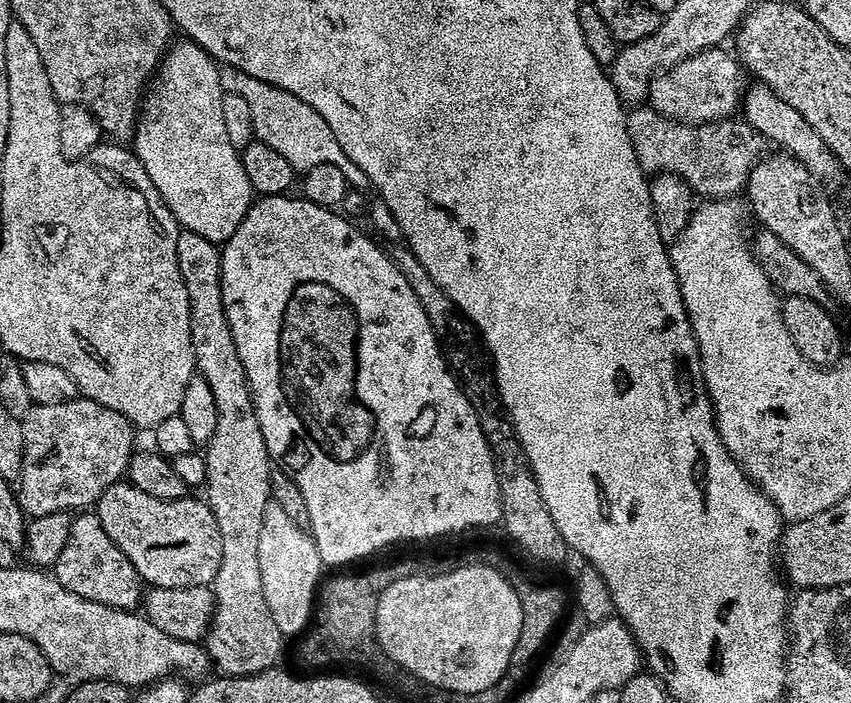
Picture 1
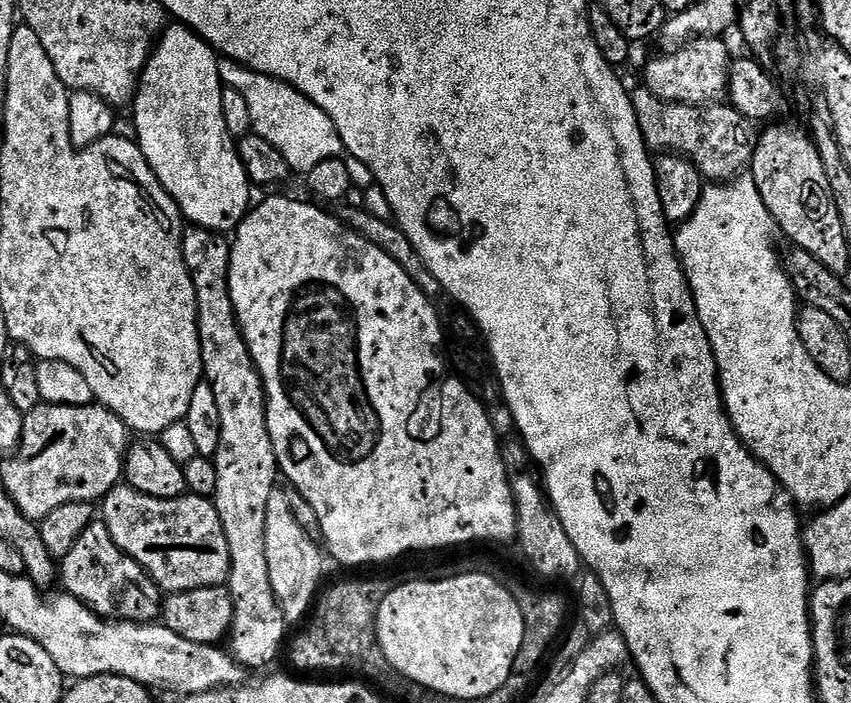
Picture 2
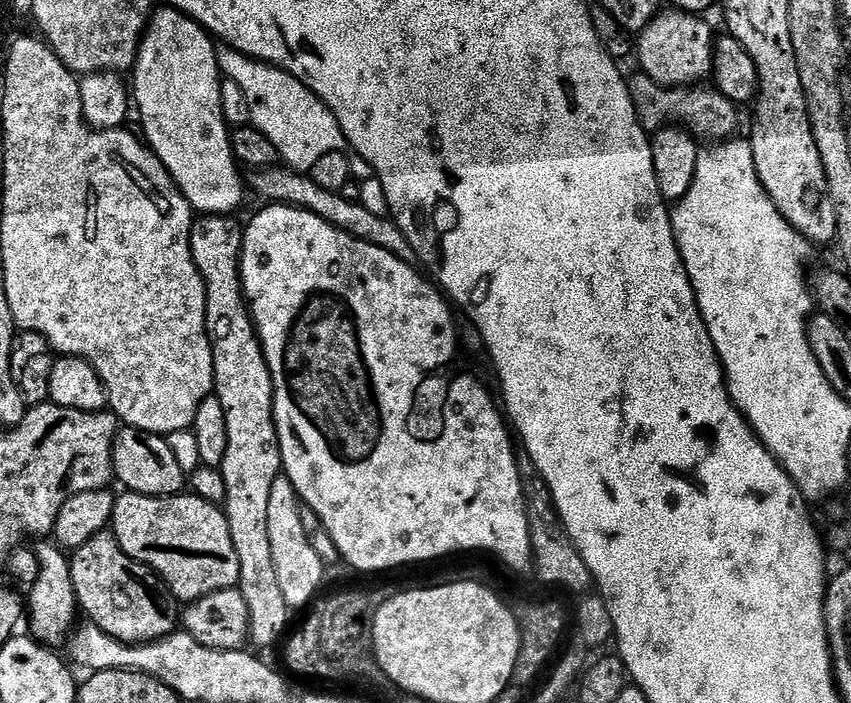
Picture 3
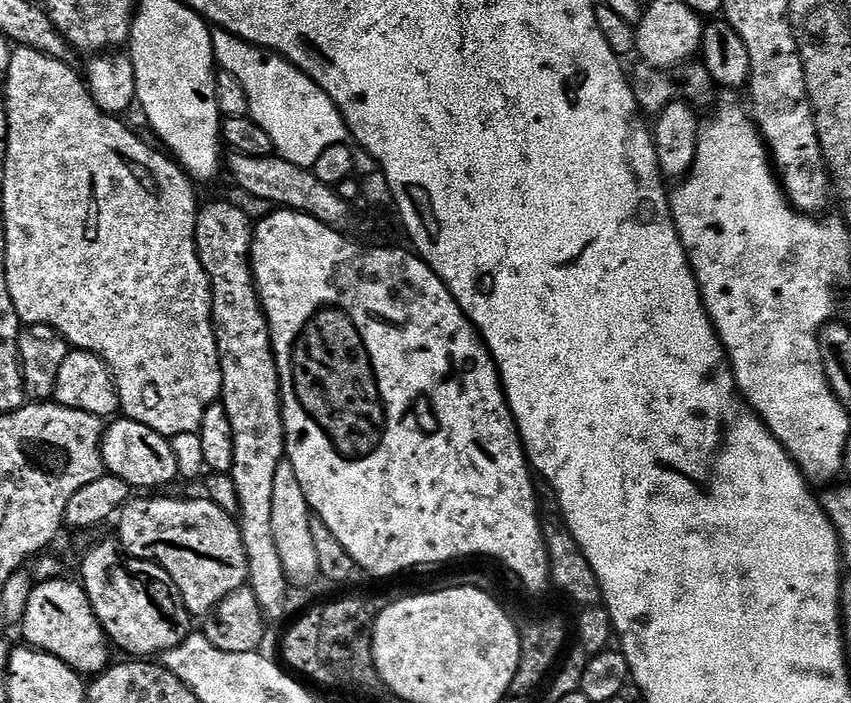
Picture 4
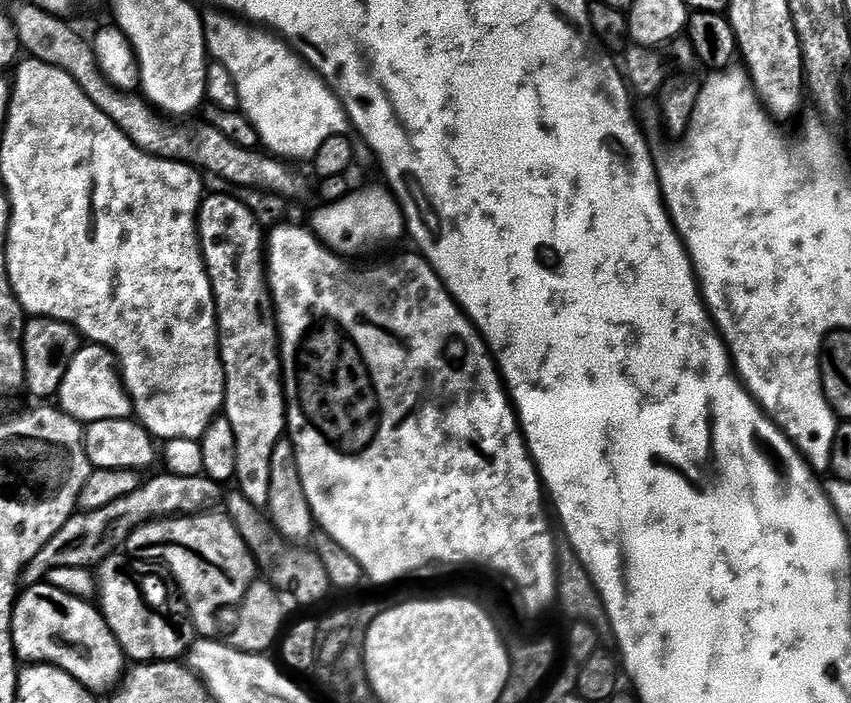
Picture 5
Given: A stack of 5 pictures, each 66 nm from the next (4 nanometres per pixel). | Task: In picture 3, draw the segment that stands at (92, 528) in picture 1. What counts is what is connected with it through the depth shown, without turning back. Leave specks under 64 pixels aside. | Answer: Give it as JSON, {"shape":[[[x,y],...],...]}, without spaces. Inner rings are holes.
{"shape":[[[111,530],[94,534],[90,542],[86,542],[71,553],[70,578],[74,582],[74,594],[79,611],[83,615],[85,612],[90,623],[101,628],[106,634],[110,634],[110,638],[125,642],[147,642],[153,638],[171,636],[177,631],[178,604],[172,593],[164,587],[164,581],[151,568],[139,564],[120,549],[120,544]]]}

